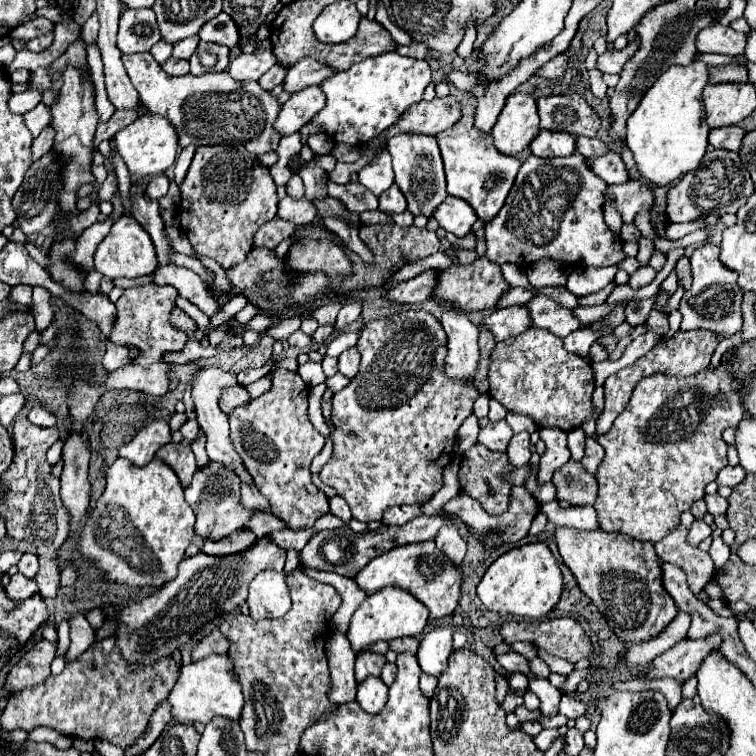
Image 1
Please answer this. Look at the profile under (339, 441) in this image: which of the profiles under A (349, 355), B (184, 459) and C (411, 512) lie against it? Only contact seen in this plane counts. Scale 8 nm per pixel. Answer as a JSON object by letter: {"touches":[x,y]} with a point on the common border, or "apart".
{"A":{"touches":[359,363]},"B":"apart","C":{"touches":[399,505]}}

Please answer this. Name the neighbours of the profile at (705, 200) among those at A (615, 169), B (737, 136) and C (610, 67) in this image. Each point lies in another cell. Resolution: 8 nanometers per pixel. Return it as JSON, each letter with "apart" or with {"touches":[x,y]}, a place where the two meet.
{"A":"apart","B":{"touches":[727,149]},"C":"apart"}

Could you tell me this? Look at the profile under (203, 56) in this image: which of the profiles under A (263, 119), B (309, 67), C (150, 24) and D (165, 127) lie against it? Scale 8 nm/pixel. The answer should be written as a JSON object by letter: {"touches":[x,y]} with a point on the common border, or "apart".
{"A":{"touches":[207,72]},"B":"apart","C":"apart","D":"apart"}

